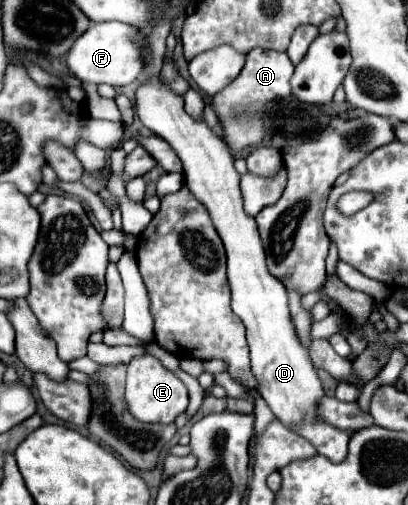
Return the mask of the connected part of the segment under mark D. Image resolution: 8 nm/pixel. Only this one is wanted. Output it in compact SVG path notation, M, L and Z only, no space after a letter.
M159 77L147 79L137 89L135 109L141 123L157 137L165 139L183 163L183 177L189 191L197 201L205 205L211 221L227 251L227 279L231 287L231 309L243 321L247 329L247 343L251 349L251 371L259 385L259 395L267 401L275 417L287 427L299 425L299 435L307 437L319 455L339 463L347 455L349 433L333 429L325 423L315 423L315 405L323 395L317 369L305 347L297 341L289 307L287 291L277 277L273 277L265 265L263 243L255 225L255 219L245 213L239 191L241 175L233 167L233 155L225 147L225 141L207 127L203 121L193 121L183 109L183 97L171 93L161 85Z

